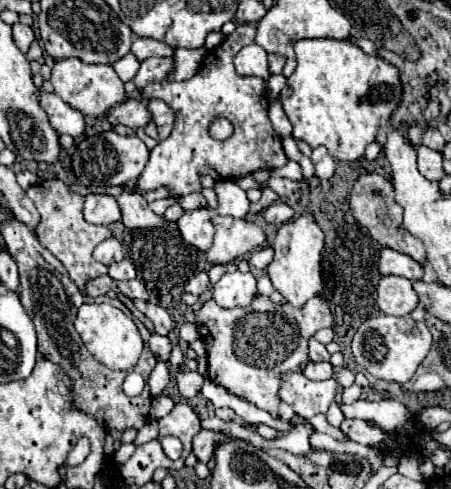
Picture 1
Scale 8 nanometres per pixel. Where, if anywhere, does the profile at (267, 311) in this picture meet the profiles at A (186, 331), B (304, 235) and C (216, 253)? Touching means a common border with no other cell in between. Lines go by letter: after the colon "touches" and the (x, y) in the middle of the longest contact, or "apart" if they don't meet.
A: touches (198, 329)
B: touches (303, 303)
C: apart

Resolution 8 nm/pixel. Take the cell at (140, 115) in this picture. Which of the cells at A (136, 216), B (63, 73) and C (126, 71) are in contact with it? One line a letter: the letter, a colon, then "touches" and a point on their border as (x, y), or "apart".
A: apart
B: touches (114, 105)
C: apart

